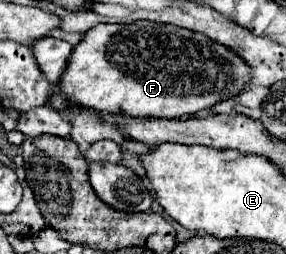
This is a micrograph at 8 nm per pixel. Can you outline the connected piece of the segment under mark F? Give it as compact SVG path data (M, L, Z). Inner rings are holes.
M153 21L97 25L75 45L59 91L51 95L49 105L59 113L73 105L93 109L101 115L121 111L137 119L189 117L211 109L223 99L235 97L245 87L249 75L251 69L239 55L183 27Z

